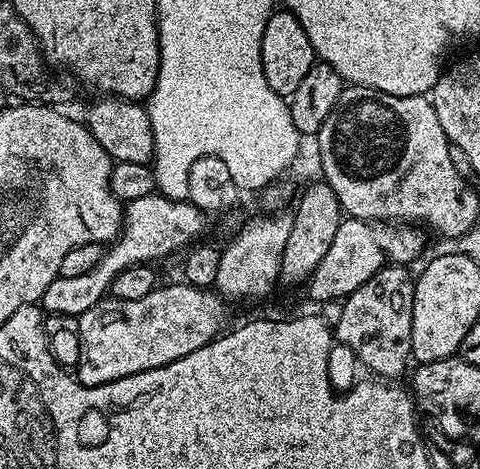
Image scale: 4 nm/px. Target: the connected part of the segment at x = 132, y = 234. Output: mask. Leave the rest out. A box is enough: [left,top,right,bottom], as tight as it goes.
[41,191,208,319]

